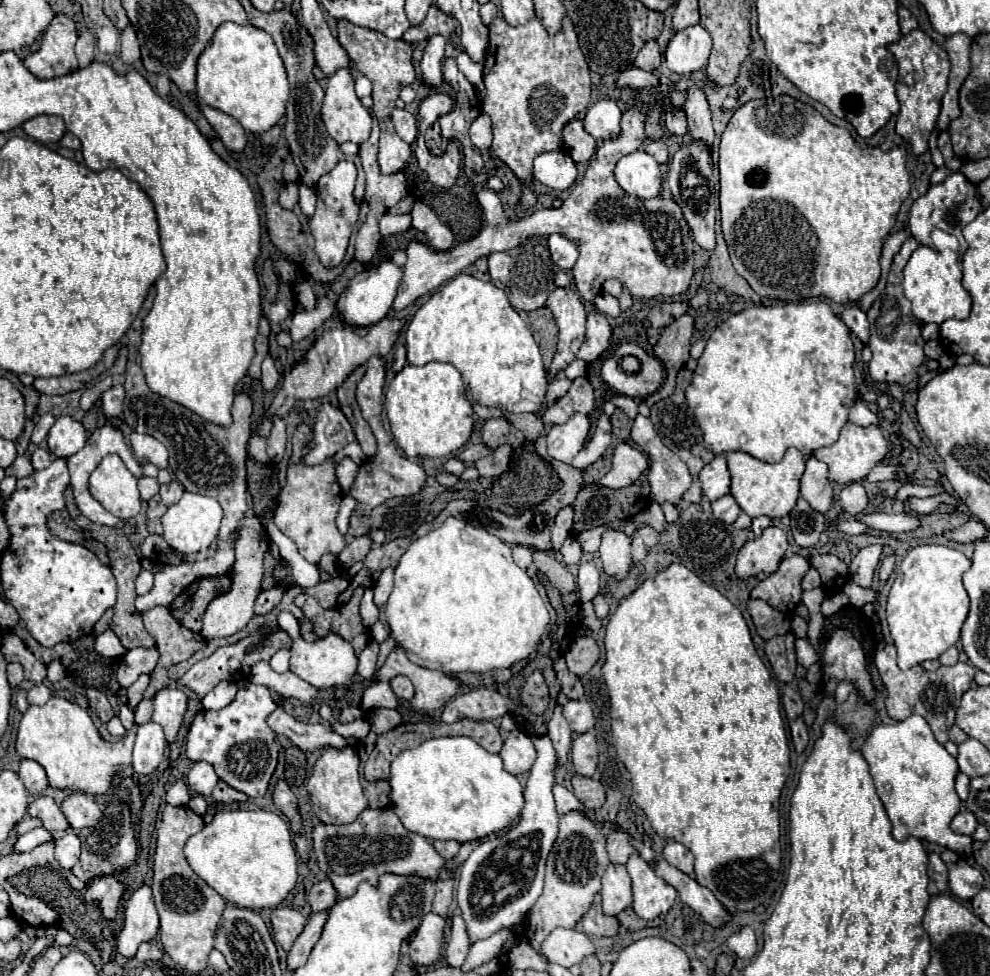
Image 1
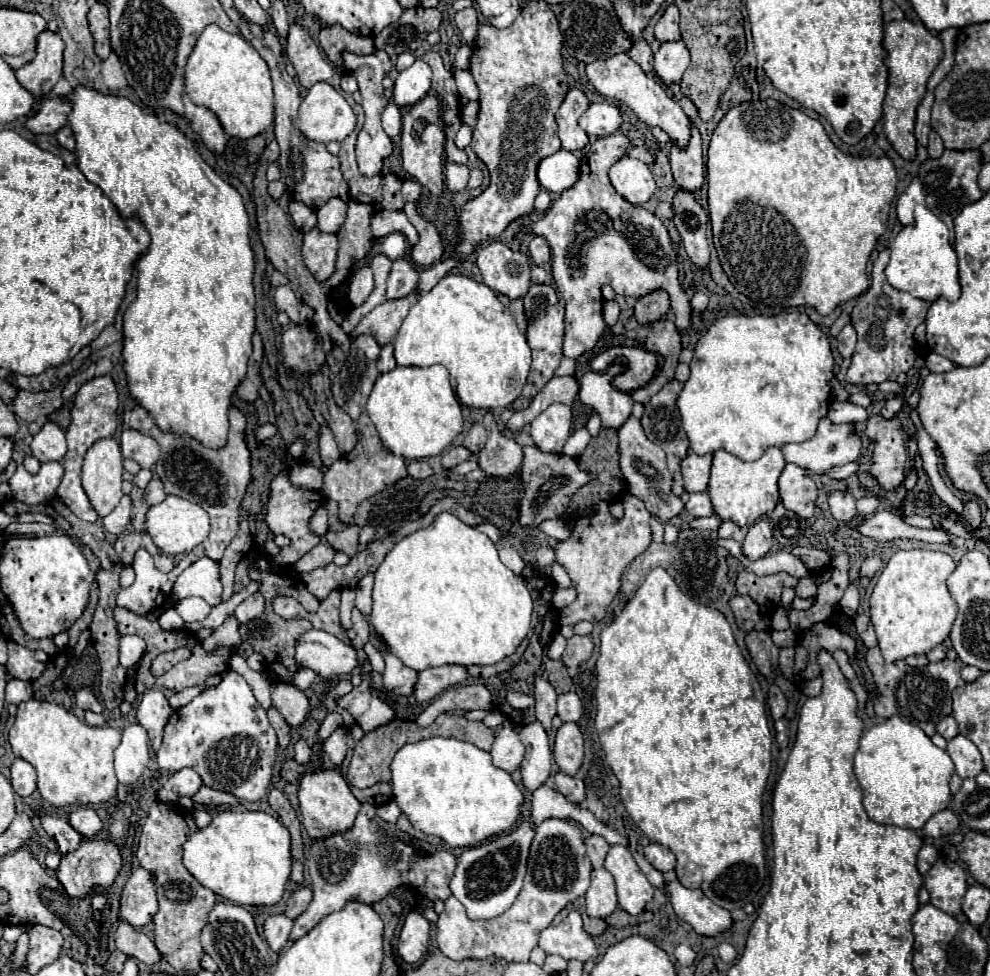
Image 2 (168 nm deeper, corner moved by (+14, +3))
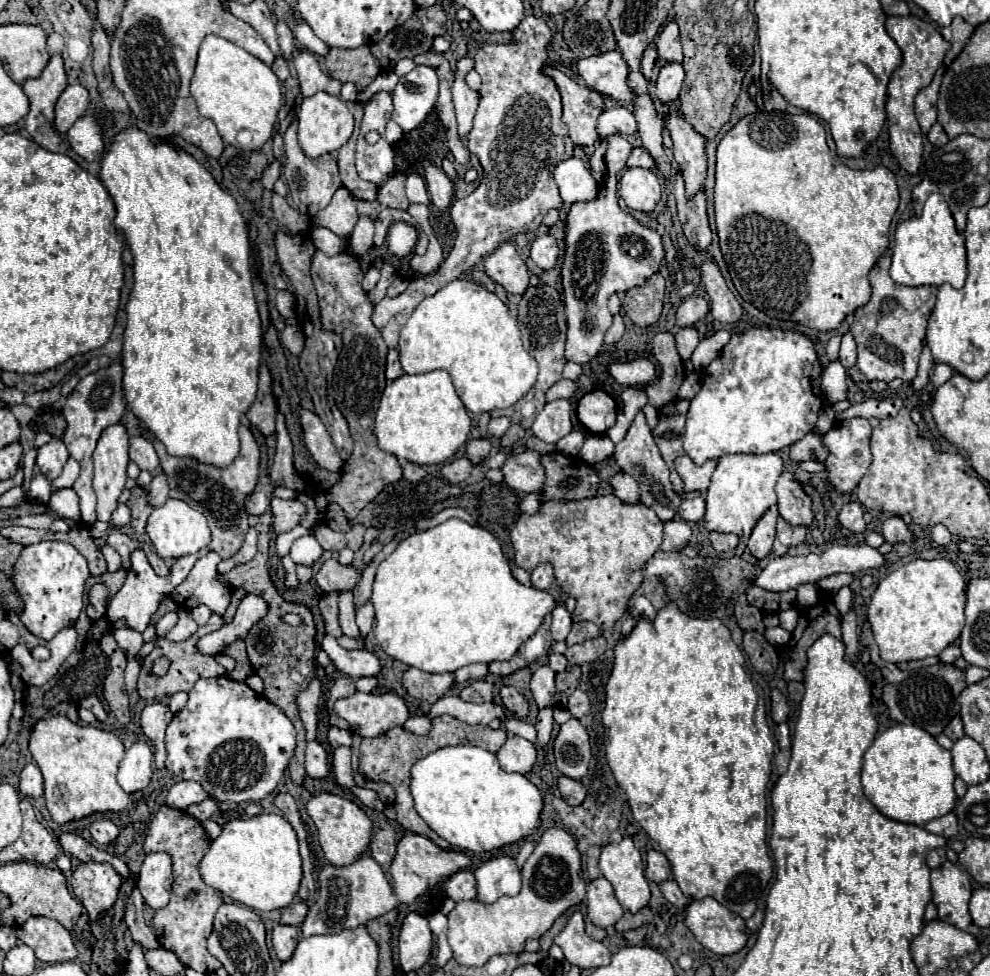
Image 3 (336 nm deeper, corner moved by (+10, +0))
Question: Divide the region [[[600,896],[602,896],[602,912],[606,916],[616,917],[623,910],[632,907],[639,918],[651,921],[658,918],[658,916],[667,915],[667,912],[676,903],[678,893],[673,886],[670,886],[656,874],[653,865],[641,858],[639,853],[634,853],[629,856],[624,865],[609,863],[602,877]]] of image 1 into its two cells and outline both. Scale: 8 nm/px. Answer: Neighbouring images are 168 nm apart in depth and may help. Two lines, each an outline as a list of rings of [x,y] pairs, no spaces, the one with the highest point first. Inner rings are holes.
[[[639,853],[631,854],[624,866],[632,880],[632,910],[635,914],[648,921],[667,915],[676,903],[677,890],[659,877],[653,865]]]
[[[611,864],[602,877],[603,914],[606,916],[618,916],[623,910],[632,907],[632,880],[624,865]]]

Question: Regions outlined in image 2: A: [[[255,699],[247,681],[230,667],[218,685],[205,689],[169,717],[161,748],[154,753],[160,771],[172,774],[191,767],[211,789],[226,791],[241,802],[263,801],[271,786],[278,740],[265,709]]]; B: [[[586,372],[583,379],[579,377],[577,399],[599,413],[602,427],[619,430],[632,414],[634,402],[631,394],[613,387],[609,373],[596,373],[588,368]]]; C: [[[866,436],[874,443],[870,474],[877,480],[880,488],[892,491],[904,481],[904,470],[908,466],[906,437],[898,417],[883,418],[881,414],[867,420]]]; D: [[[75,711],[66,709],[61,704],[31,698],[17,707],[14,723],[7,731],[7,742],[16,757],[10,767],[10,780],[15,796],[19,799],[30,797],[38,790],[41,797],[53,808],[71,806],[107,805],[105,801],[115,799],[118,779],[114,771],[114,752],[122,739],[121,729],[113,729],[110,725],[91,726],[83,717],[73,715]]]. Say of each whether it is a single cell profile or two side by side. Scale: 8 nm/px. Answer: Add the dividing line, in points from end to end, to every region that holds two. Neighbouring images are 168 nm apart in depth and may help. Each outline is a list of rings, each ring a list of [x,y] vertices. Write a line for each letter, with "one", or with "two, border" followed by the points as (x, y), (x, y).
A: one
B: one
C: one
D: two, border (16, 758), (24, 758), (33, 767), (36, 775), (37, 789)

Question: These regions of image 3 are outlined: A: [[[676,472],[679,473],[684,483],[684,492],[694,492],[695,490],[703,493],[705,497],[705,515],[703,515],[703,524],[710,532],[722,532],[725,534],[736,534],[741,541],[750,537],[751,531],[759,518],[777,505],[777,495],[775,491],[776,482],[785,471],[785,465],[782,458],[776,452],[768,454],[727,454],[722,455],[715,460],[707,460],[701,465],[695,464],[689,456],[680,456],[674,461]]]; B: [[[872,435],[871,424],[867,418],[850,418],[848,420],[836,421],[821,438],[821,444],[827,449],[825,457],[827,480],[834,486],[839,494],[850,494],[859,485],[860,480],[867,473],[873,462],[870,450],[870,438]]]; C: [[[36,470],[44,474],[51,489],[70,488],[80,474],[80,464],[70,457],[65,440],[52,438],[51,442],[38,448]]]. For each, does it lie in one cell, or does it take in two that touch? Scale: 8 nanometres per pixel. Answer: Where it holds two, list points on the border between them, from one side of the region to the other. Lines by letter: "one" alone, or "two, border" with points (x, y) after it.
A: two, border (718, 461), (712, 471), (709, 485), (703, 494)
B: one
C: two, border (70, 457), (60, 473), (50, 483)

